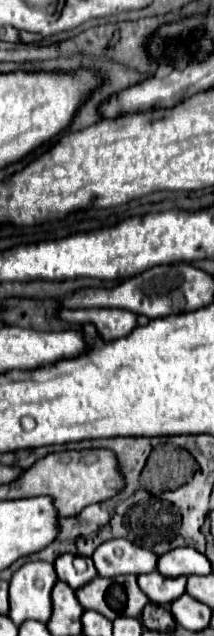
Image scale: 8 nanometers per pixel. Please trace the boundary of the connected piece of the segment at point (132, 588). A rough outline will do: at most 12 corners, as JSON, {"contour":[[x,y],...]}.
{"contour":[[136,576],[94,578],[76,590],[84,610],[140,618]]}

